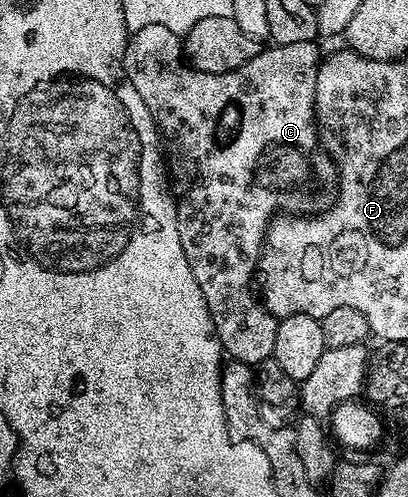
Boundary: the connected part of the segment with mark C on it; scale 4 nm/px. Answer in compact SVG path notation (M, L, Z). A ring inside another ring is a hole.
M142 26L142 30L129 35L124 51L124 75L134 86L134 90L138 90L138 98L146 102L146 110L150 110L152 121L156 123L166 145L166 172L170 177L170 191L176 201L176 221L178 238L182 238L182 254L186 254L186 262L190 262L190 270L194 270L194 278L202 290L202 298L206 298L206 310L210 310L210 318L214 322L216 337L220 339L220 347L231 359L253 366L262 363L263 360L272 359L274 338L278 335L280 325L280 320L264 309L257 293L248 292L247 288L247 284L251 285L256 275L256 263L260 257L260 250L264 247L264 234L277 214L309 217L324 212L335 200L338 191L336 165L320 147L320 137L316 131L316 75L322 59L322 51L320 52L318 45L316 40L311 40L268 46L254 58L250 58L250 62L222 74L206 74L193 68L184 59L181 37L166 30L166 26Z

